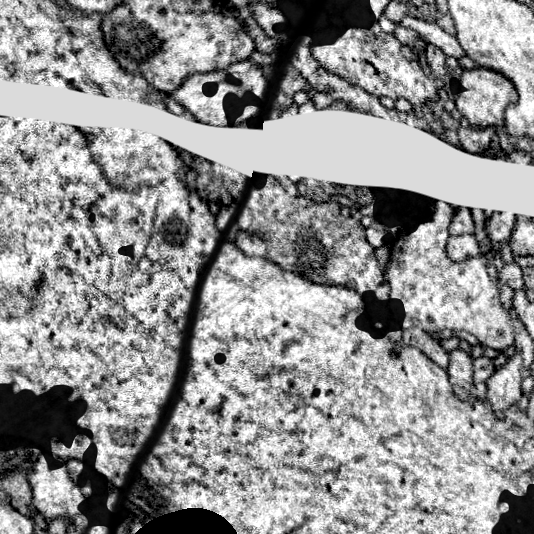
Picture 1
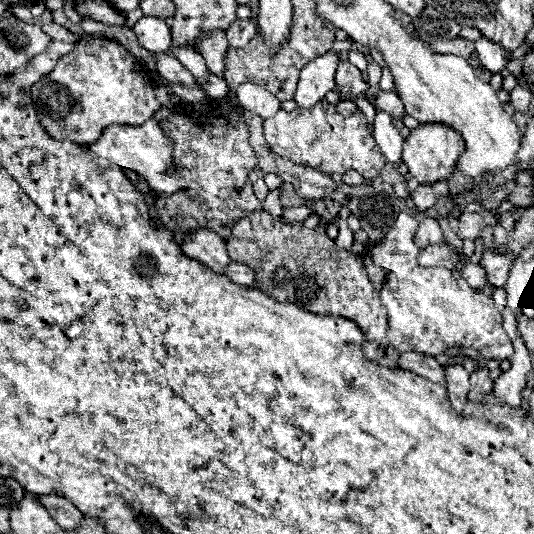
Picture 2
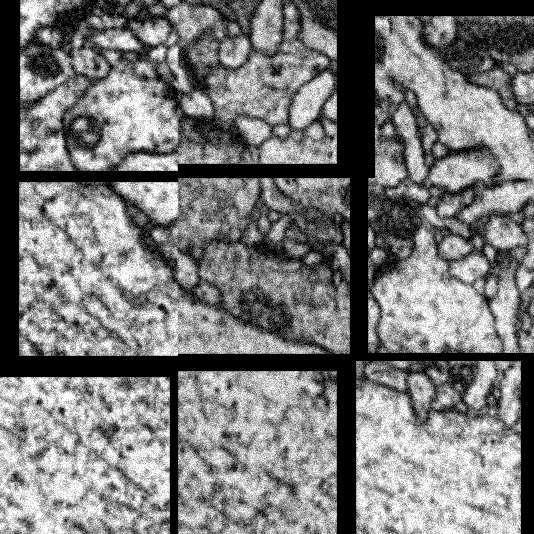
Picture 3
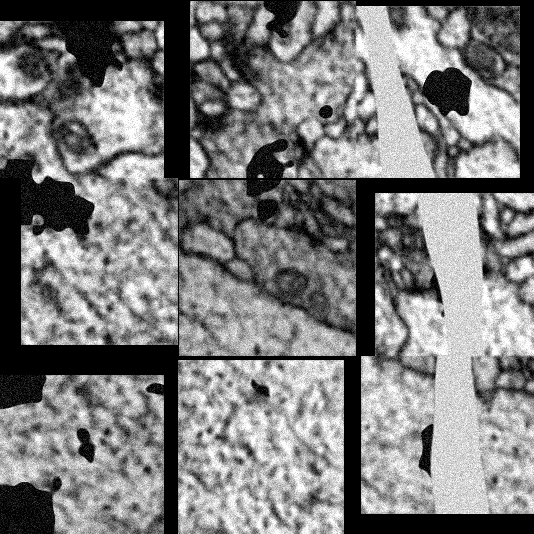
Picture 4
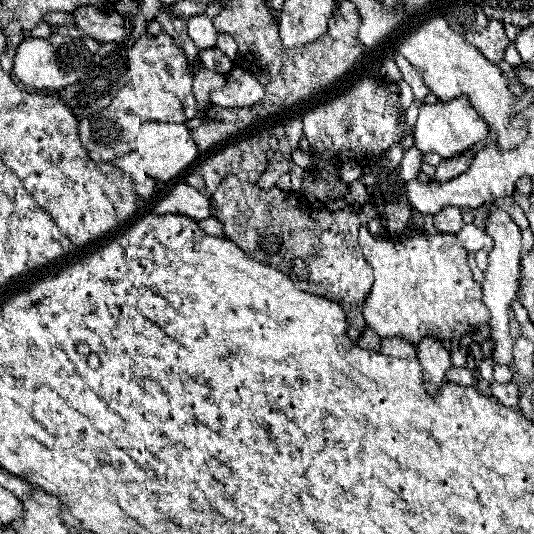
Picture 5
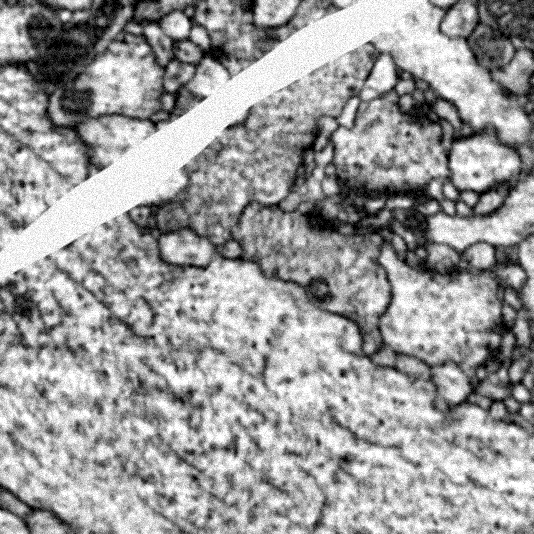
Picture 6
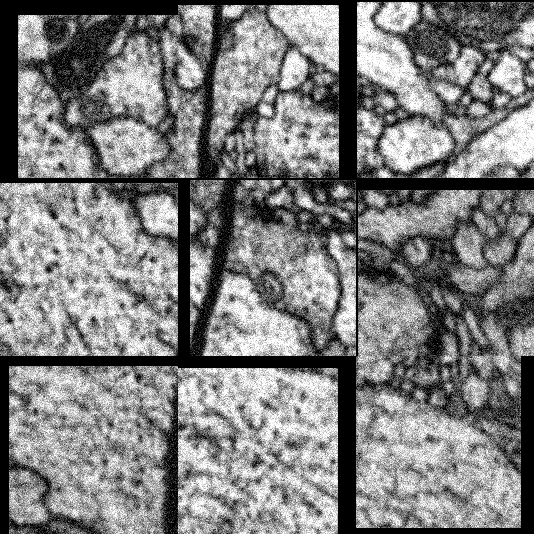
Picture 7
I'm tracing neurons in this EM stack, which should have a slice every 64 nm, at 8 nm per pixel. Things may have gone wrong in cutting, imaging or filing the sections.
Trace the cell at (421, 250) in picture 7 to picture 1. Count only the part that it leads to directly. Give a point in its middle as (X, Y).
(463, 223)

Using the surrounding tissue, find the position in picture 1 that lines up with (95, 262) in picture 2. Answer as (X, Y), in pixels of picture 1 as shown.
(124, 226)

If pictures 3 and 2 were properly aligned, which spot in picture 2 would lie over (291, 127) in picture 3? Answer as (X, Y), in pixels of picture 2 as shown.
(299, 103)

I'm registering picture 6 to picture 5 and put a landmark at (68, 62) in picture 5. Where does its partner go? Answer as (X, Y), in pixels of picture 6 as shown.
(40, 32)

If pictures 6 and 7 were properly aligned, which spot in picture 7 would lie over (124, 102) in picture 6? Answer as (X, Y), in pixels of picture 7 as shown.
(139, 104)

